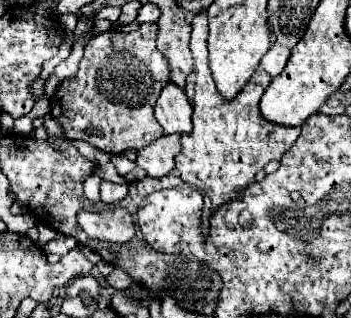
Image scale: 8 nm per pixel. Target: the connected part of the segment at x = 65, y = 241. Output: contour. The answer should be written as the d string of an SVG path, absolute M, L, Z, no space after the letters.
M59 236L59 238L55 238L55 240L51 240L49 244L45 244L43 246L43 250L45 250L45 254L57 254L57 256L65 256L69 250L73 250L75 248L75 244L77 244L77 240L75 238L71 238L71 236Z

